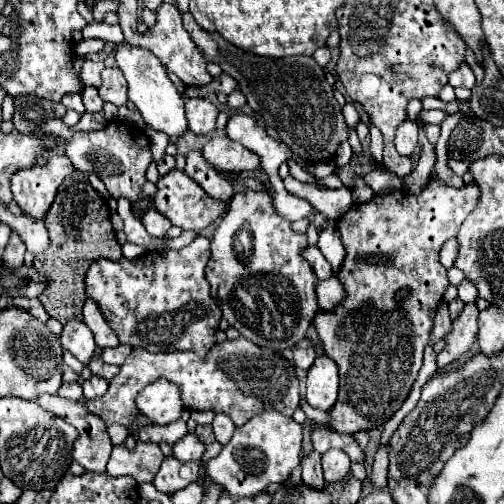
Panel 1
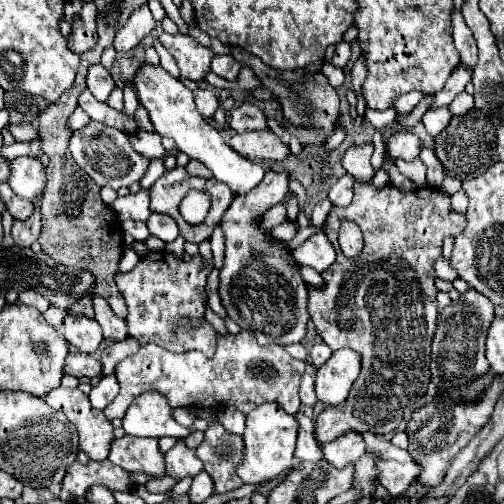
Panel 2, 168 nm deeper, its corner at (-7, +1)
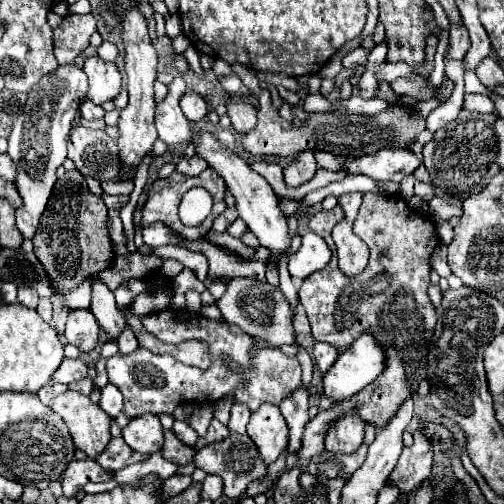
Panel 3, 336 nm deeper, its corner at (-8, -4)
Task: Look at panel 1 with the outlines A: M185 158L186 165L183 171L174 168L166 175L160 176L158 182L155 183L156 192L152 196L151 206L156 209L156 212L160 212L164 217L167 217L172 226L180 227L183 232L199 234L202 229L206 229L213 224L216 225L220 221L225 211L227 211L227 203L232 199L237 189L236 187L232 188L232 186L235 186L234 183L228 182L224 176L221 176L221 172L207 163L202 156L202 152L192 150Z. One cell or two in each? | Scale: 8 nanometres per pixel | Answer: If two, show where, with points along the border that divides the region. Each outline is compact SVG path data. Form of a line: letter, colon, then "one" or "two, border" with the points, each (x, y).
A: two, border (183, 169), (206, 193), (226, 203)

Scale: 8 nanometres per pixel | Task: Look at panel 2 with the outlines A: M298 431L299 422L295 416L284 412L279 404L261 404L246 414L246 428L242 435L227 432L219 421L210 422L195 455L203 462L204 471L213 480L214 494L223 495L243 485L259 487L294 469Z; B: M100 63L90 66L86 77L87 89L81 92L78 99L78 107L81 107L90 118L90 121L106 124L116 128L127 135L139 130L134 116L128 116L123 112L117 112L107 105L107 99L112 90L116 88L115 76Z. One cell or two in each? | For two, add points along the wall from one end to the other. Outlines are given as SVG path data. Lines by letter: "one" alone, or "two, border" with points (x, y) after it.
A: two, border (242, 435), (242, 459), (235, 467), (235, 470), (244, 484)
B: two, border (87, 88), (94, 97), (105, 103)

